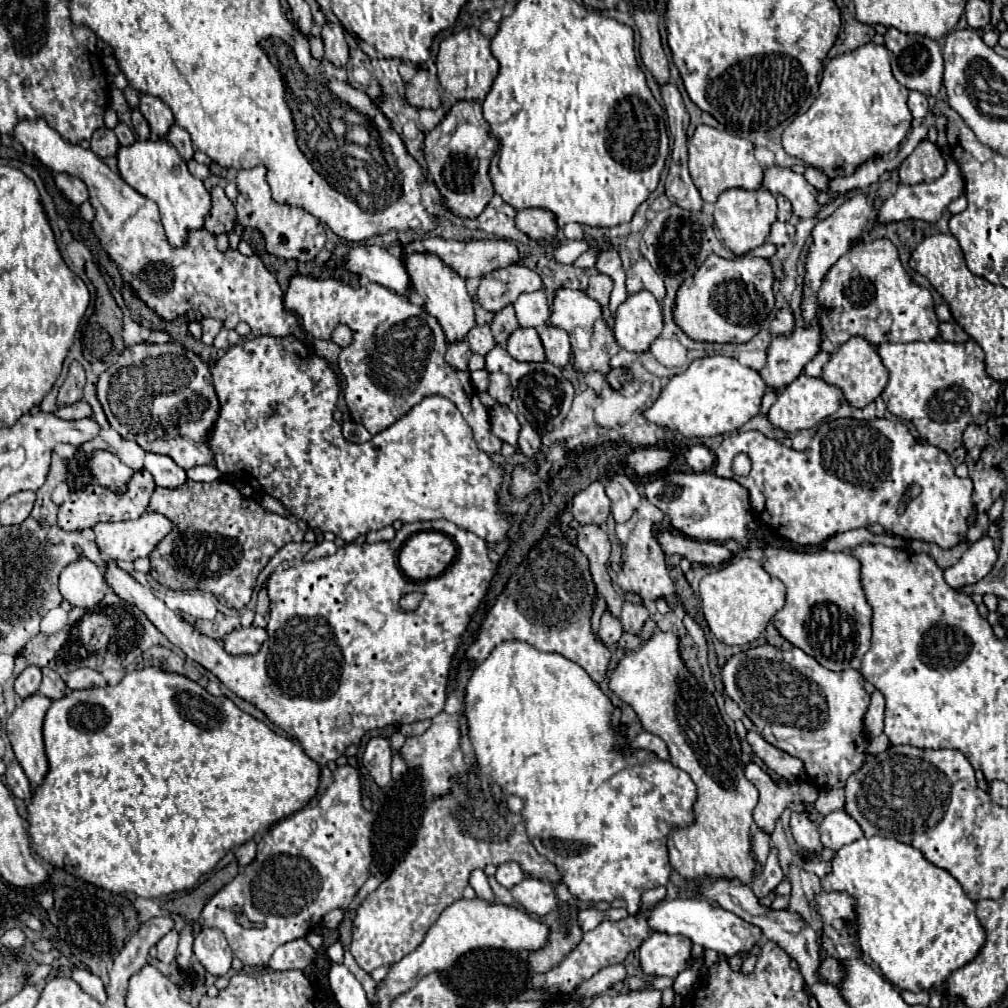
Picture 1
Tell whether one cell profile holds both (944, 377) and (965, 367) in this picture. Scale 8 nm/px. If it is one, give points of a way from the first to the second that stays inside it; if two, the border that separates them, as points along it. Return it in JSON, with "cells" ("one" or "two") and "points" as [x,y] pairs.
{"cells":"one","points":[[957,376]]}

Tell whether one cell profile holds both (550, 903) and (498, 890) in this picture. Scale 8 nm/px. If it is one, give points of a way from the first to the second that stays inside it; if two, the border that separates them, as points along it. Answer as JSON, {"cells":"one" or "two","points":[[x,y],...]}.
{"cells":"two","points":[[510,890],[511,895],[514,896],[514,902],[516,902],[516,904],[519,904],[522,907],[522,909]]}

